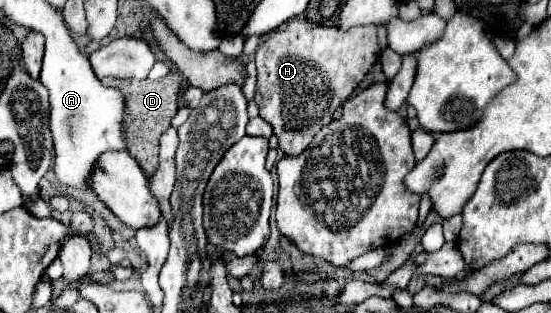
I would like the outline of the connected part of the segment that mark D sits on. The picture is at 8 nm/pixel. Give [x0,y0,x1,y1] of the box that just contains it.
[101,69,181,175]

